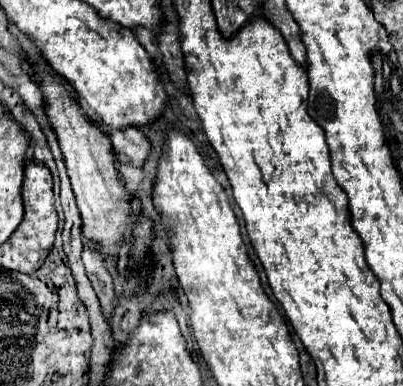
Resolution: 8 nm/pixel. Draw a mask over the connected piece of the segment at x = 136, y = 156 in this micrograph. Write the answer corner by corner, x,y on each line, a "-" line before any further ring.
127,128
125,132
113,130
111,142
113,142
113,148
117,152
119,162
125,162
125,164
131,164
137,168
141,168
145,164
149,152
151,152
149,138
137,128

